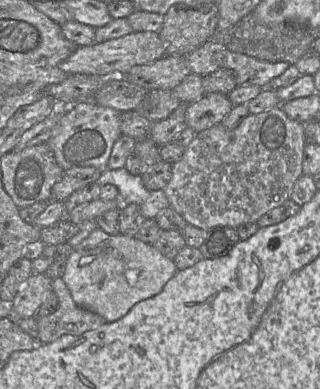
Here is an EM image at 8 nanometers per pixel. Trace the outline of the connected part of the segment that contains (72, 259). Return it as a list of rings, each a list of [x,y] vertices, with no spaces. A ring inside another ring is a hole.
[[[97,227],[85,240],[73,247],[62,278],[77,305],[102,316],[110,323],[127,315],[139,302],[158,295],[176,273],[173,259],[164,256],[153,245],[131,236],[110,235]]]

